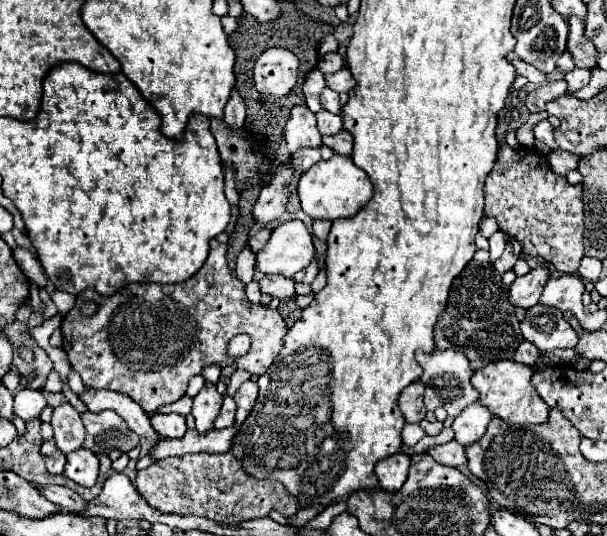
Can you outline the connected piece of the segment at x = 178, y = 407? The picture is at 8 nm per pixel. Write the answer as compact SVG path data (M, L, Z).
M181 397L179 401L167 405L167 407L159 407L159 411L155 413L181 413L181 415L187 415L191 411L191 397Z

